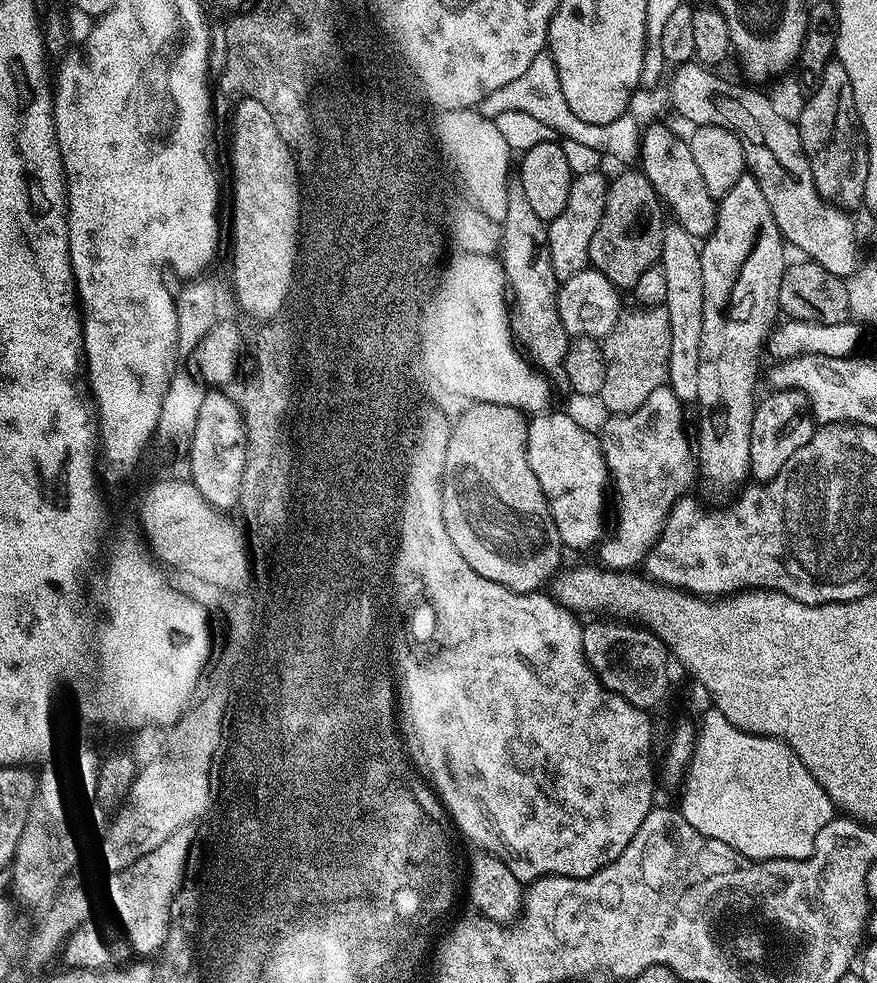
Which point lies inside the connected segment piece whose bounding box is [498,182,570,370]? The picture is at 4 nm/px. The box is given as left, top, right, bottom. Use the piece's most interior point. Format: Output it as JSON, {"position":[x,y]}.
{"position":[524,249]}

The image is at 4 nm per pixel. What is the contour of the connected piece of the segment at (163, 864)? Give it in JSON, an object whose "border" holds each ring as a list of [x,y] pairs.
{"border":[[[173,838],[163,847],[157,846],[144,856],[137,856],[132,864],[120,871],[113,871],[107,877],[106,882],[112,886],[112,900],[116,900],[116,908],[120,908],[120,916],[124,916],[128,932],[132,932],[132,939],[127,943],[136,954],[150,954],[160,940],[165,941],[169,897],[176,889],[176,880],[182,875],[184,865],[183,841]]]}

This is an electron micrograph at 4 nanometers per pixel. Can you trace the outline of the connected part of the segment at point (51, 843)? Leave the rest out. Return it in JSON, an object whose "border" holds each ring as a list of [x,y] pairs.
{"border":[[[52,772],[39,773],[36,790],[26,804],[24,825],[10,865],[11,891],[16,891],[21,906],[32,919],[32,937],[28,940],[28,960],[32,964],[50,963],[72,933],[93,915],[92,900],[80,873],[80,852],[75,838],[68,833],[64,806],[66,808],[62,780]]]}

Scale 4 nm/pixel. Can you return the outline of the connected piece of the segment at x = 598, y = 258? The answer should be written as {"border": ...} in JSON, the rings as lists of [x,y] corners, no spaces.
{"border":[[[643,170],[620,171],[624,172],[609,179],[602,222],[598,222],[594,238],[590,238],[588,263],[606,274],[617,288],[631,290],[645,270],[650,270],[650,266],[660,263],[662,238],[666,227],[665,205]]]}

